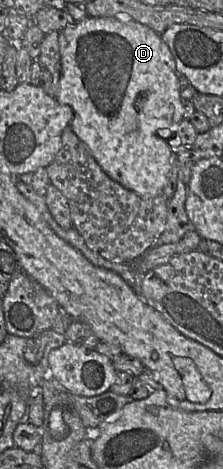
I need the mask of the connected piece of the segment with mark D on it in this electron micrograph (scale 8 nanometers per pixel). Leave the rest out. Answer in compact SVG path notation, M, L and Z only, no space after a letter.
M92 17L76 21L60 31L59 35L61 53L61 78L56 99L59 103L68 105L73 110L73 118L70 127L77 137L88 147L95 160L103 171L122 187L144 198L156 198L163 195L163 189L167 183L171 170L172 150L167 141L176 131L179 123L184 119L184 108L180 96L179 73L176 62L169 46L162 40L160 34L153 29L131 18L118 17Z

